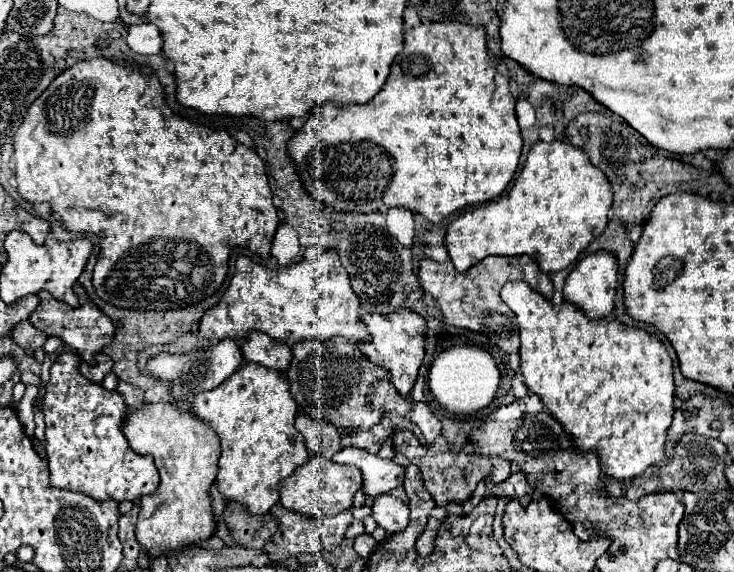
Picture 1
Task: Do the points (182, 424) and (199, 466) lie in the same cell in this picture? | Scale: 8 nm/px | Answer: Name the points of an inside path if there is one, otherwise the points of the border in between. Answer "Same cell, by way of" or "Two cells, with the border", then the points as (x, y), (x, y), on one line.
Same cell, by way of (191, 446)

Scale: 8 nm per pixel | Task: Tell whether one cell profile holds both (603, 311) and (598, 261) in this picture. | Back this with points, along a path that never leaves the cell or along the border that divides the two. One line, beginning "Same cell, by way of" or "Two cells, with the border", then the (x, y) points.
Same cell, by way of (598, 272)

